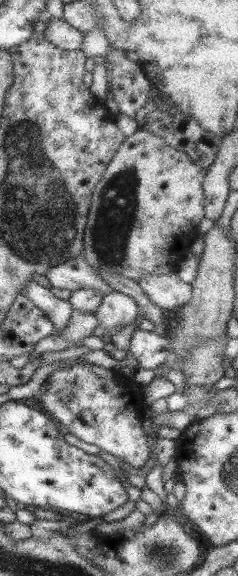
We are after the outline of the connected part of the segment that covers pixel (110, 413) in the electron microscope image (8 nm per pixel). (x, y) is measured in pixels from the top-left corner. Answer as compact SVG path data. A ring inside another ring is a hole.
M80 362L71 366L70 368L61 368L60 370L56 370L56 372L51 373L49 376L51 379L50 387L44 392L42 395L38 395L39 400L41 401L42 407L50 413L51 418L54 419L58 423L62 423L64 427L68 427L68 431L73 436L76 436L78 439L85 441L86 443L95 445L99 447L103 451L108 451L108 453L112 453L114 457L118 457L118 459L126 461L126 463L130 463L133 468L138 472L148 461L150 455L149 443L146 433L144 433L144 428L142 427L140 418L139 418L139 408L144 406L142 395L140 394L142 390L142 386L137 384L134 381L126 381L123 382L118 381L115 376L115 372L110 369L103 368L102 366L98 366L96 364L88 363L88 362Z

